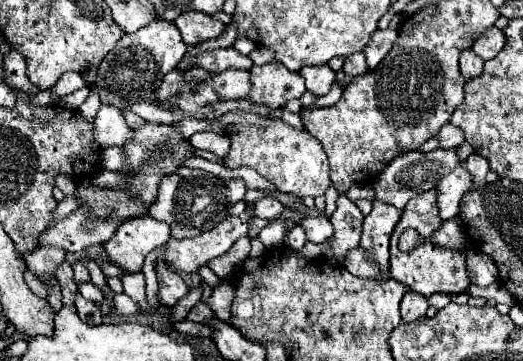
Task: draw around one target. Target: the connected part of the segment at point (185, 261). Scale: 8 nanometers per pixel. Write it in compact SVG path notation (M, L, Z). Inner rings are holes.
M248 213L242 217L226 217L212 231L200 233L194 239L170 239L164 247L162 261L176 273L196 273L210 259L226 253L234 241L248 233Z

